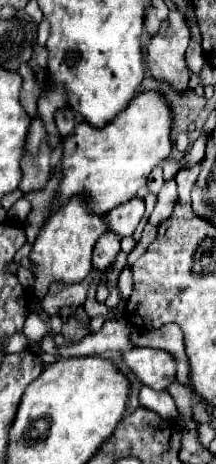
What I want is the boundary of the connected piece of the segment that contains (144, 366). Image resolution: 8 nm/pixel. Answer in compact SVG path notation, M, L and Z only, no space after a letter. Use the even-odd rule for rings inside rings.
M136 347L124 353L128 367L152 389L166 389L176 379L176 359L164 349Z

